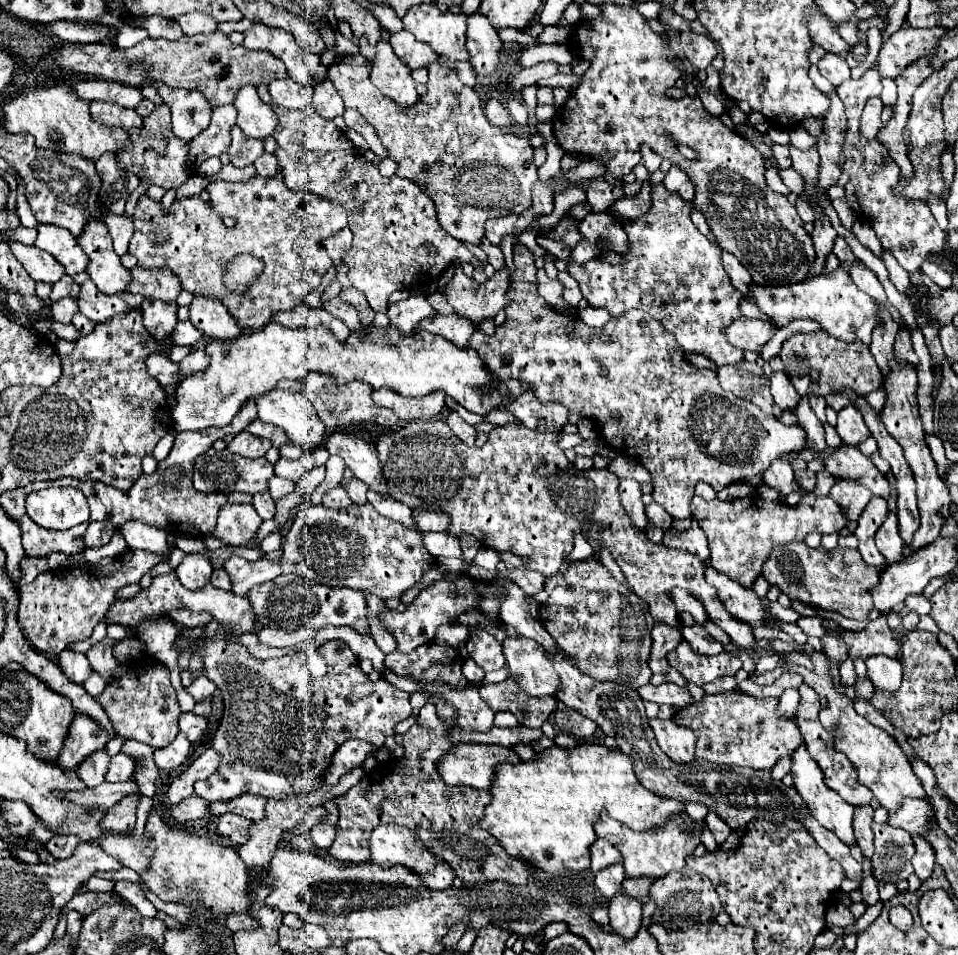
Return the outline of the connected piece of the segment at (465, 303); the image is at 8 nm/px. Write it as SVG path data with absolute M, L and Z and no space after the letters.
M506 268L496 272L484 284L478 284L474 278L464 276L462 270L456 270L454 278L448 282L446 300L456 314L468 318L478 328L484 320L492 320L506 306L508 284L510 278Z

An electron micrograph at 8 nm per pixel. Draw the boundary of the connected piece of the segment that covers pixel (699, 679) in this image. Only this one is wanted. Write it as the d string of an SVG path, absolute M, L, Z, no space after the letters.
M680 640L680 644L668 652L666 658L670 666L696 686L704 686L720 676L734 676L742 668L742 662L734 654L722 652L718 656L702 656L696 654L686 640Z

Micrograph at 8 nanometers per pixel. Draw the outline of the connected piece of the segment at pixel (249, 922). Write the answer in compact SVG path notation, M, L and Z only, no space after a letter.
M246 912L230 914L230 916L226 918L226 928L232 930L232 932L236 932L236 930L244 930L244 928L256 928L256 926L258 926L258 924L256 924L252 918L248 918Z

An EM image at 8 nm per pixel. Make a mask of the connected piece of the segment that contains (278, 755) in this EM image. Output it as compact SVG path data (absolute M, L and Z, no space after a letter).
M178 634L174 646L178 652L184 652L188 646L192 656L202 658L204 676L220 688L224 698L224 716L212 740L214 750L218 750L224 758L222 770L212 774L208 780L194 784L194 794L206 802L232 800L240 794L256 794L280 800L298 792L318 790L322 786L322 782L318 782L318 774L322 774L322 766L330 762L330 754L334 754L342 742L358 738L374 746L384 746L384 740L394 736L396 724L410 716L408 692L398 690L384 678L372 682L360 670L358 658L342 640L330 640L318 648L318 654L328 662L328 672L322 678L310 676L306 664L308 656L304 650L292 650L272 660L258 660L250 656L246 646L238 642L234 644L208 638L194 638L186 642L182 634Z

